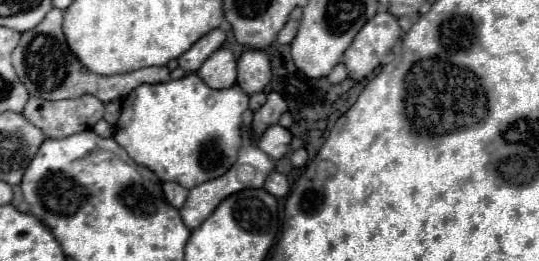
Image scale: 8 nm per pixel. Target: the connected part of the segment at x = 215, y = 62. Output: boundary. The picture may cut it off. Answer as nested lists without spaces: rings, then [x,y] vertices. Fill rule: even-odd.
[[[229,48],[215,50],[197,70],[197,76],[209,88],[231,88],[237,82],[237,62],[233,52]]]

